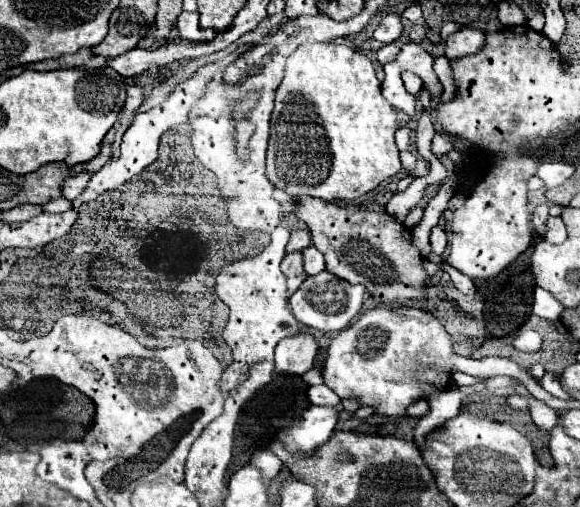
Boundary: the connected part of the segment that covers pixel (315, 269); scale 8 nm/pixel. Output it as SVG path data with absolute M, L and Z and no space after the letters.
M307 246L303 250L303 266L305 266L305 272L307 274L319 274L325 270L325 260L323 260L323 254L315 248L315 246Z

